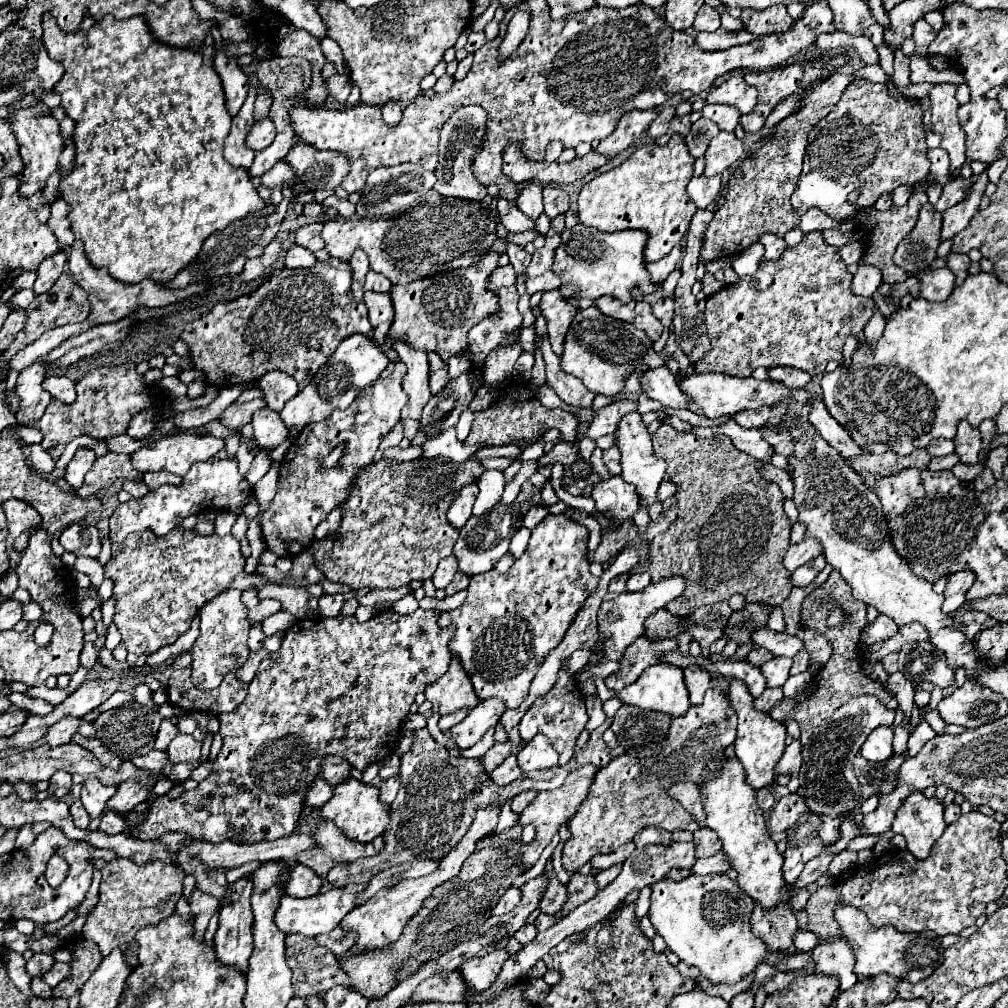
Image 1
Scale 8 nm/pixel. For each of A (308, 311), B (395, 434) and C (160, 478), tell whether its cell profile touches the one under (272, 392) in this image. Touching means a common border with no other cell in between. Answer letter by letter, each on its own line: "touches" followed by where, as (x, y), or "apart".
A: touches (280, 371)
B: apart
C: apart

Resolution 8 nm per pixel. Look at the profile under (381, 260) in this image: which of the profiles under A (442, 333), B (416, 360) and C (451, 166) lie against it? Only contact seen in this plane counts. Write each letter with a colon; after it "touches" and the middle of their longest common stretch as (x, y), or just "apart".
A: touches (449, 271)
B: apart
C: touches (455, 197)

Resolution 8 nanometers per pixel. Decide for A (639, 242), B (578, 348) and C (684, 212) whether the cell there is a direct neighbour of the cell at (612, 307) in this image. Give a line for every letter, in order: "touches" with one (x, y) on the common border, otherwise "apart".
A: touches (614, 298)
B: touches (610, 315)
C: apart

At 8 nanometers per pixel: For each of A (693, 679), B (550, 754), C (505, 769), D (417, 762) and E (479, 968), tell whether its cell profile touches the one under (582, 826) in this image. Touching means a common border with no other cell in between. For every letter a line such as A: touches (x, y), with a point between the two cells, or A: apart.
A: touches (703, 697)
B: apart
C: apart
D: touches (604, 765)
E: apart

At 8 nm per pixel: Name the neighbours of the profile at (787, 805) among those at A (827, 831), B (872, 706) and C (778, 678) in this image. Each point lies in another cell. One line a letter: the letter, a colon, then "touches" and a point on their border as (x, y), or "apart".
A: apart
B: touches (803, 801)
C: apart

